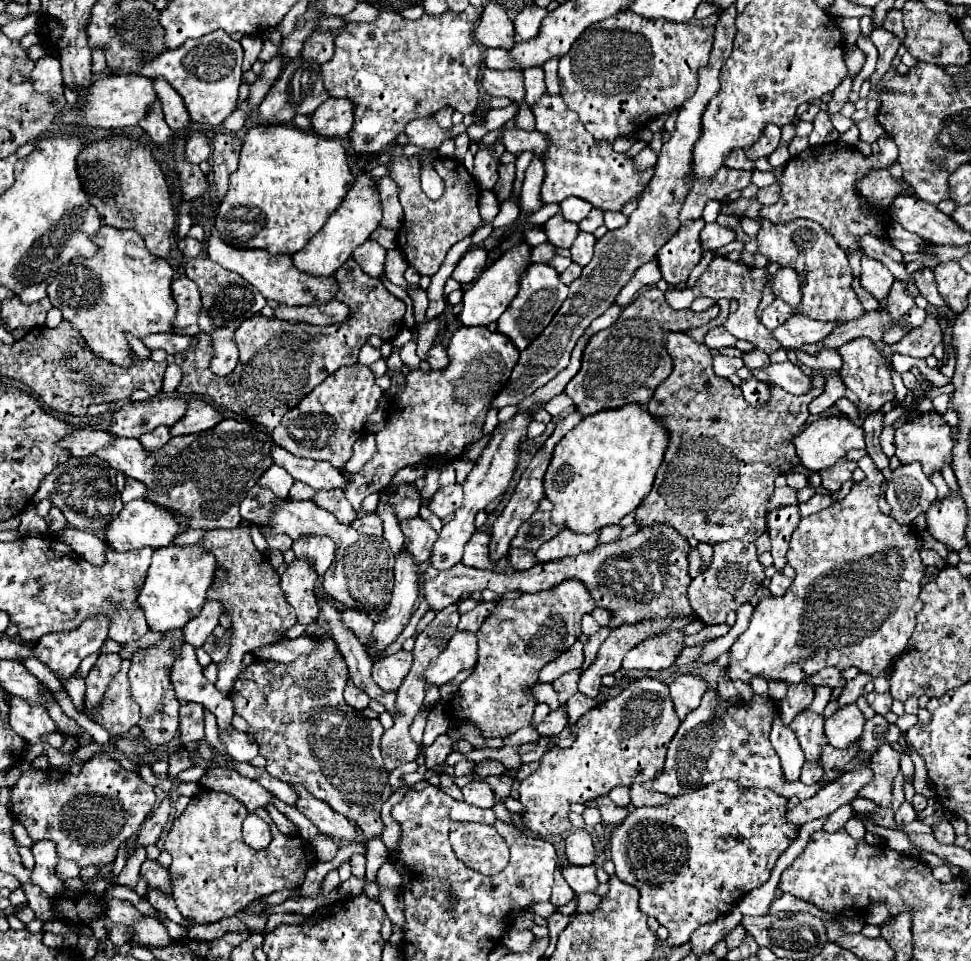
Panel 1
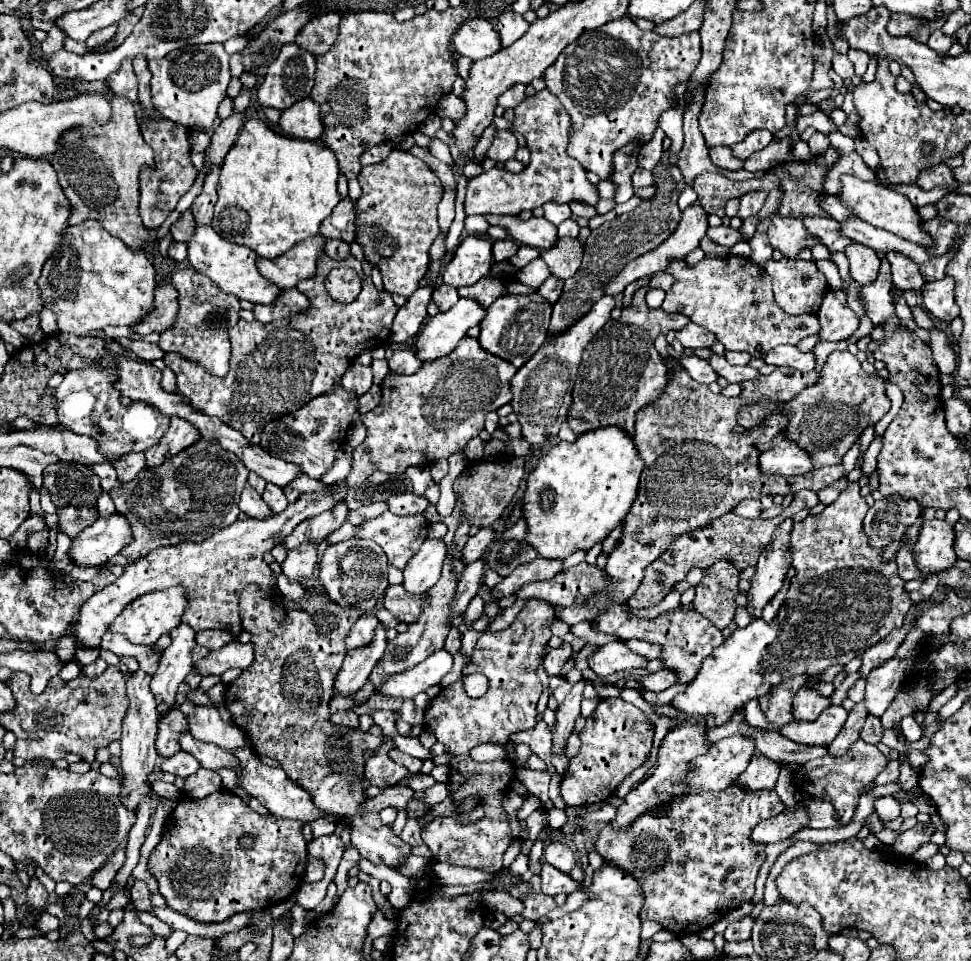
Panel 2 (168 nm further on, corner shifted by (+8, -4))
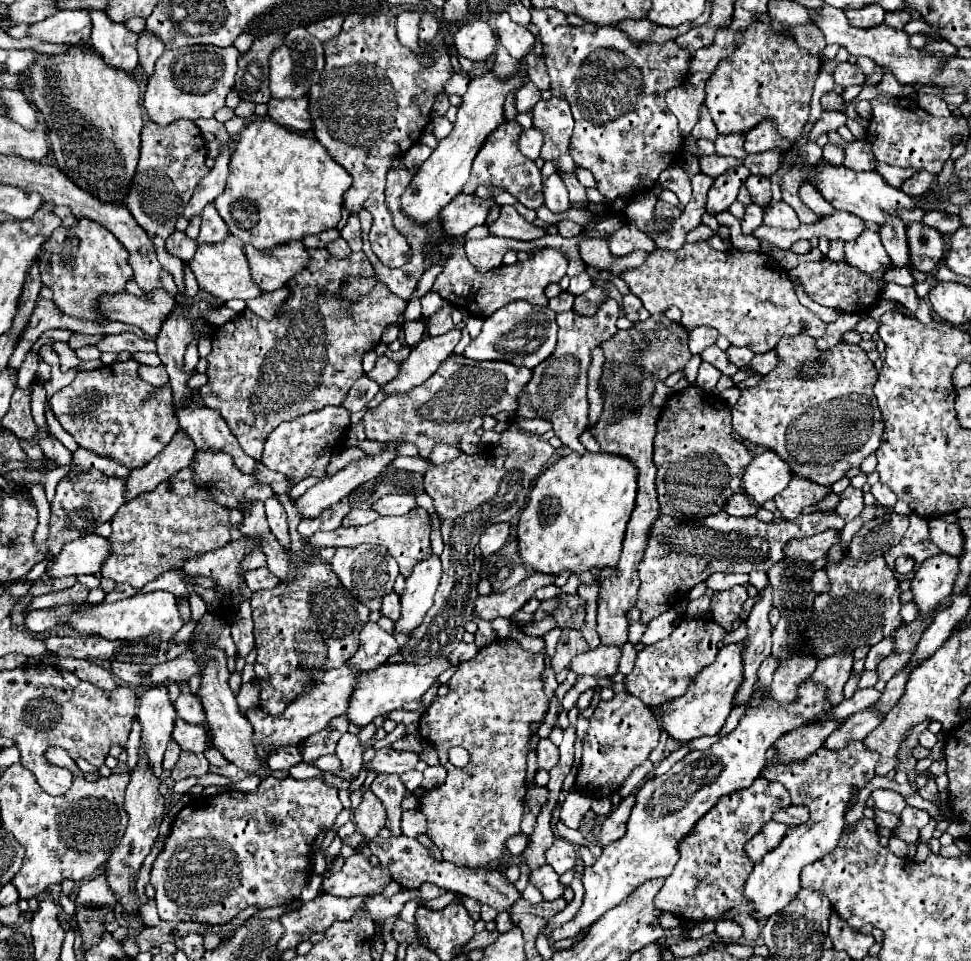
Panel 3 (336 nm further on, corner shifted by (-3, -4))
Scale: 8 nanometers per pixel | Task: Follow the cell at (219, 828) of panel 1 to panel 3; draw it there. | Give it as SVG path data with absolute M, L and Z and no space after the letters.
M265 778L257 792L245 794L227 790L215 796L201 796L189 802L173 820L165 848L159 852L151 868L151 884L155 886L155 902L165 922L205 922L227 924L239 912L255 906L259 910L273 906L289 906L299 900L301 890L313 874L313 842L321 828L331 828L343 804L335 788L323 784L321 778Z

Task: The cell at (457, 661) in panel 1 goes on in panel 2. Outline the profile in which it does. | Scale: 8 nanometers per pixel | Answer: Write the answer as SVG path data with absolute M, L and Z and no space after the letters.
M436 650L414 668L388 676L382 682L380 690L376 692L382 696L392 696L402 700L414 698L416 694L426 692L430 686L440 684L440 680L446 676L446 672L450 672L450 668L452 668L452 654L446 650Z

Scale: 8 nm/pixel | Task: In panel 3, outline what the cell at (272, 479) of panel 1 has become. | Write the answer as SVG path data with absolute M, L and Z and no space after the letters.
M277 496L269 498L265 502L265 514L269 520L269 528L275 534L275 538L279 540L279 544L283 544L283 548L289 548L289 534L287 534L287 512L283 508L283 504L279 502Z

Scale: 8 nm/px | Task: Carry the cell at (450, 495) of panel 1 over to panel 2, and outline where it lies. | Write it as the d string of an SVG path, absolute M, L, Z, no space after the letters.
M394 494L386 502L388 502L390 512L400 514L400 516L424 514L424 510L428 508L428 500L418 494Z

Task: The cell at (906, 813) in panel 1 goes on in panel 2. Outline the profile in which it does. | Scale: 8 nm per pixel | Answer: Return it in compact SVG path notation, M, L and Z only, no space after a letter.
M882 796L874 800L874 810L882 820L894 820L900 816L900 802L894 796Z

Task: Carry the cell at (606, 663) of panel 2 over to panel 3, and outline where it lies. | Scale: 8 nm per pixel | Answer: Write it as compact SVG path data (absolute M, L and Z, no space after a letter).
M597 646L595 650L587 650L579 656L575 656L569 664L569 668L577 674L589 674L589 676L615 676L619 670L621 660L621 648L619 646Z

